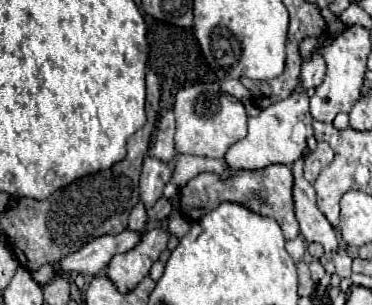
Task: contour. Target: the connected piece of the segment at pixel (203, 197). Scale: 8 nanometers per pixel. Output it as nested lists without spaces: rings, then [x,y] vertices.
[[[277,163],[277,165],[269,165],[265,169],[259,169],[259,171],[237,171],[227,181],[221,181],[215,173],[201,173],[179,191],[179,197],[181,197],[181,211],[191,221],[201,219],[203,215],[207,215],[209,211],[219,207],[219,203],[223,203],[223,201],[235,201],[235,203],[249,207],[251,211],[255,211],[259,215],[273,217],[281,225],[285,239],[295,239],[299,235],[299,223],[293,213],[291,191],[293,191],[291,169],[287,165]]]

